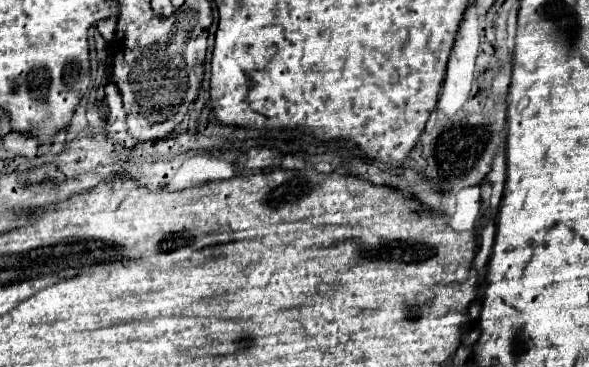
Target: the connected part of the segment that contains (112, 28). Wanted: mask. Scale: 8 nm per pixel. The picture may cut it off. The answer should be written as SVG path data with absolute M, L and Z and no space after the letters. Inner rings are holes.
M109 18L109 20L101 20L99 24L97 24L97 30L101 32L101 36L107 42L113 42L113 38L115 38L117 26L117 19L116 18Z

